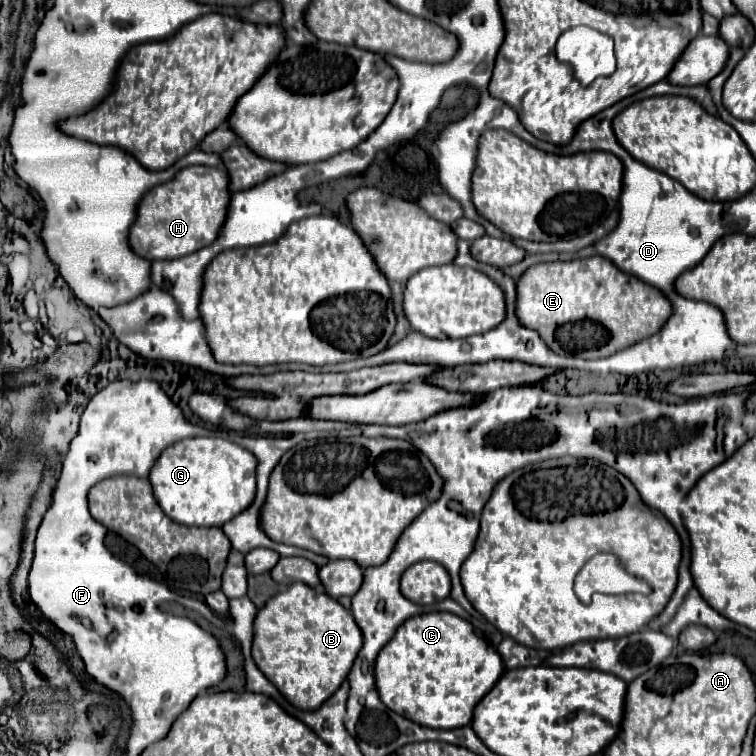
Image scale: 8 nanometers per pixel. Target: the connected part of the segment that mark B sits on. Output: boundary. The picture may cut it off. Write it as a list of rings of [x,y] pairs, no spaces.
[[[292,583],[288,589],[270,597],[254,619],[252,657],[256,667],[294,707],[304,711],[318,709],[338,689],[360,645],[362,635],[354,617],[336,599],[316,593],[302,583]]]

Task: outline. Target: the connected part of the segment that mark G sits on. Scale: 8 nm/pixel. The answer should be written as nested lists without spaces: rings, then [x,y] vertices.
[[[192,437],[166,447],[148,473],[152,493],[162,511],[176,523],[222,527],[254,499],[254,457],[220,437]]]

